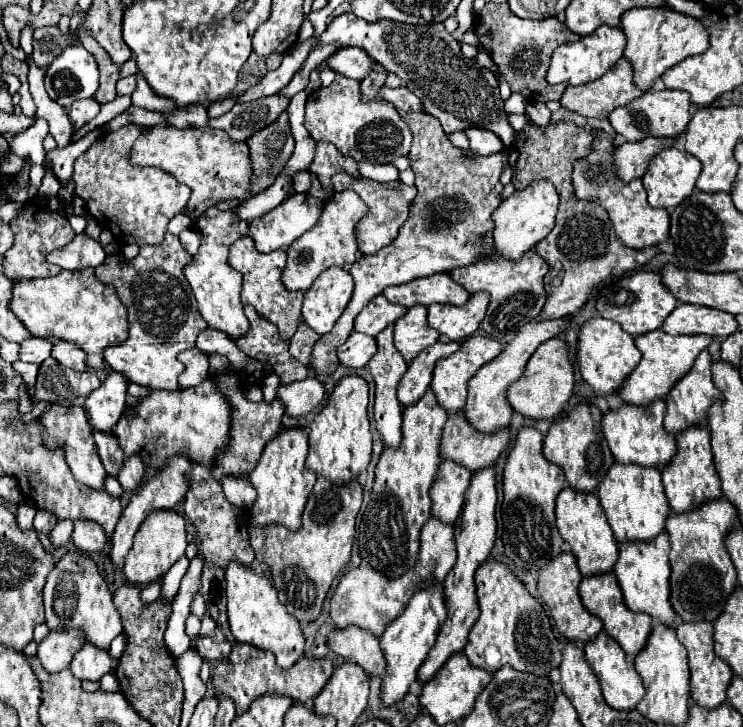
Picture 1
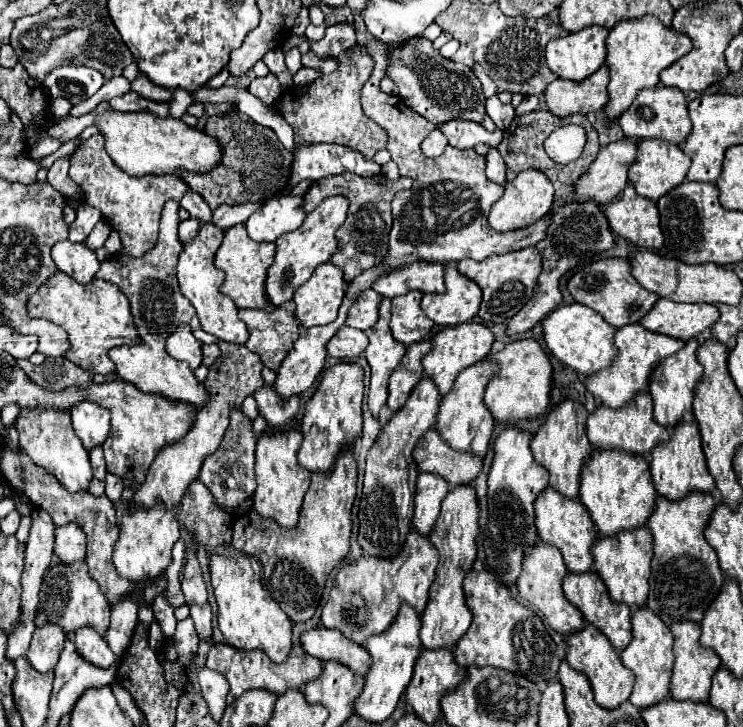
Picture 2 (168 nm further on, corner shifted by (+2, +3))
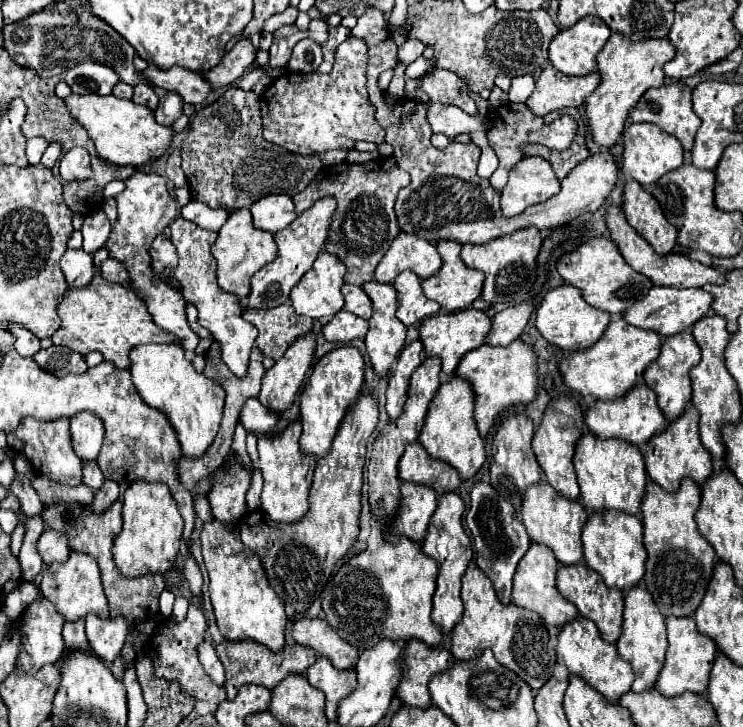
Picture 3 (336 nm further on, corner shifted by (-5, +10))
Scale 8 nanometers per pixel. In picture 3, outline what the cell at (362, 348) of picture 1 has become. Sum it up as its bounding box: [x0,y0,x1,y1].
[322,311,368,343]

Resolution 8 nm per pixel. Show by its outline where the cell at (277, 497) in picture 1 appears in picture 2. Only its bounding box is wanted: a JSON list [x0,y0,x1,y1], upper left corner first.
[253,430,311,528]

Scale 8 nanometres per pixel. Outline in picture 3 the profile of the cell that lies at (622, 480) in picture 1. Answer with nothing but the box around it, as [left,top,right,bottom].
[574,431,646,515]

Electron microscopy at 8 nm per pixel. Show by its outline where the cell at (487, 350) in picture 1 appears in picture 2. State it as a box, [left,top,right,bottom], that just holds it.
[423,322,495,396]

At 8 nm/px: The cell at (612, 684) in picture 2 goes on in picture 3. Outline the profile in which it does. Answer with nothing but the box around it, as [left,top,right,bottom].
[556,617,632,703]

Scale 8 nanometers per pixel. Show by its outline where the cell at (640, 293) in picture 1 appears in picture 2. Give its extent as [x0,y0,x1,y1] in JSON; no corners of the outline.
[567,258,659,328]

